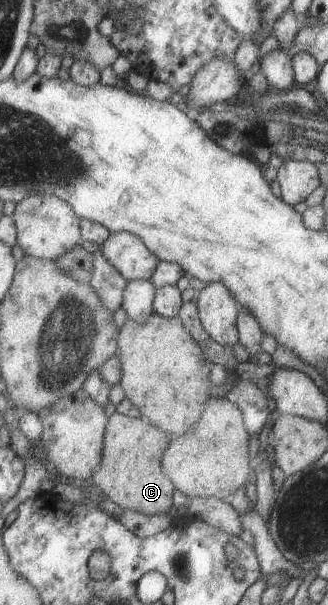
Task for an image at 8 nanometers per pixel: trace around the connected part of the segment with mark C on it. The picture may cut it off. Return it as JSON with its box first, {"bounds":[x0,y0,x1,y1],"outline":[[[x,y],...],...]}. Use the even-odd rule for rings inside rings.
{"bounds":[91,412,176,515],"outline":[[[114,412],[105,435],[102,467],[94,473],[91,483],[98,485],[101,494],[116,503],[118,508],[144,515],[166,513],[172,505],[172,493],[176,488],[161,467],[162,453],[170,439],[172,435],[146,425],[142,419],[130,419]]]}

